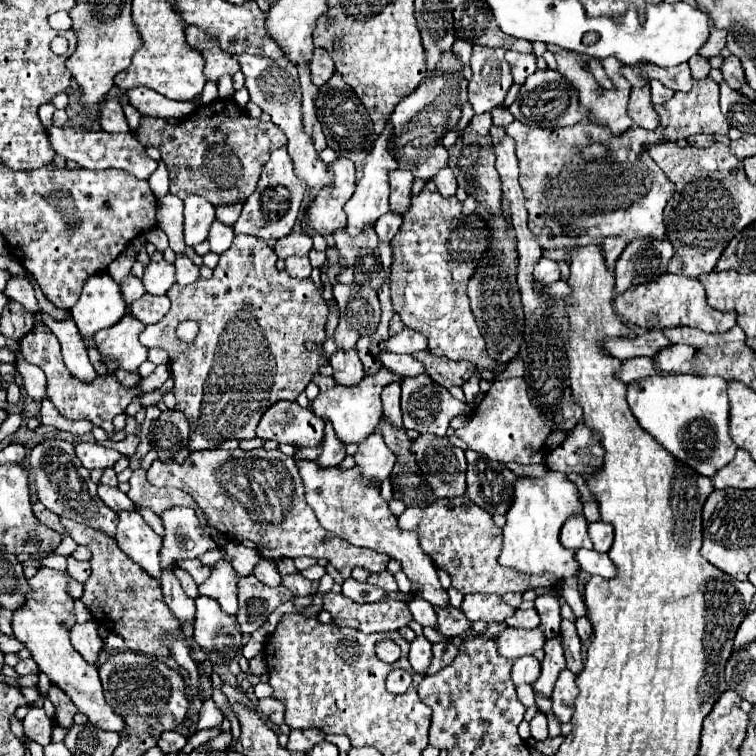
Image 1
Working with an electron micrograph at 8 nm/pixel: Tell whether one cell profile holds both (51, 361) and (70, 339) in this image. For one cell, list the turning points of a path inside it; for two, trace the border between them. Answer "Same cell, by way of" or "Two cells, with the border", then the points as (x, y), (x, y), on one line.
Two cells, with the border (46, 329), (53, 332), (59, 339), (63, 362), (73, 373), (73, 376), (85, 382), (92, 382), (98, 376)

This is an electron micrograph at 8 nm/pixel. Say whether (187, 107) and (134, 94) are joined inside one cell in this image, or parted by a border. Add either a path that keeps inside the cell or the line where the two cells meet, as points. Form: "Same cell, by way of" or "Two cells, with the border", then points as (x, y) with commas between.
Same cell, by way of (156, 100), (144, 99)

